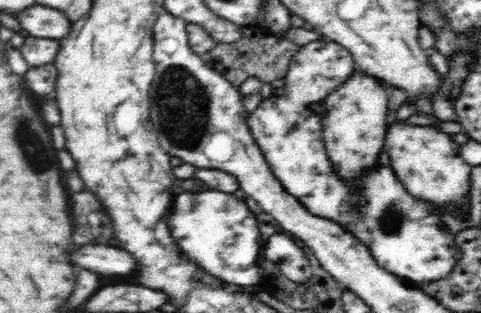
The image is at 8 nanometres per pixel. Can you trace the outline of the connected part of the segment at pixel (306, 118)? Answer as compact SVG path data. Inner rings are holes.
M318 40L301 47L292 59L284 78L286 94L262 100L246 119L274 176L309 213L343 226L369 248L379 266L408 284L415 286L447 277L460 255L454 244L455 232L448 232L439 220L439 207L415 199L391 167L378 164L359 183L344 181L334 172L327 156L318 107L329 93L353 76L353 56L333 41Z

